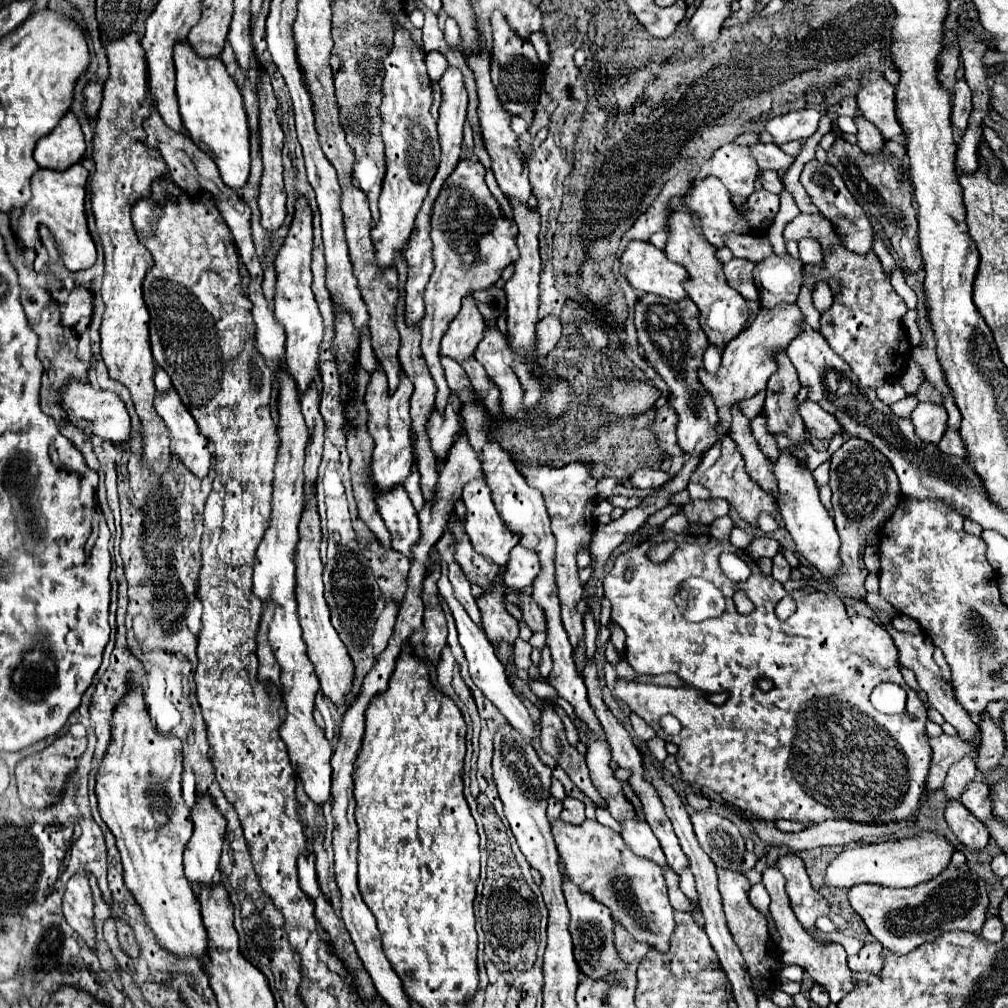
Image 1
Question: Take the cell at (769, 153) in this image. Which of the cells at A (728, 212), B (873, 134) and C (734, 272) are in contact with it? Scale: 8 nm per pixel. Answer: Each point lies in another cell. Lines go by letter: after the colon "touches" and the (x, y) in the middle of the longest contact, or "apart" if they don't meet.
A: apart
B: apart
C: apart

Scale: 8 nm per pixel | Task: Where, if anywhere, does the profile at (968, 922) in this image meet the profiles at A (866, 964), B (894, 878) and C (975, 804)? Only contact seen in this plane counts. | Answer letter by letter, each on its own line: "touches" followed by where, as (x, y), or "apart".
A: touches (879, 943)
B: touches (899, 887)
C: apart

